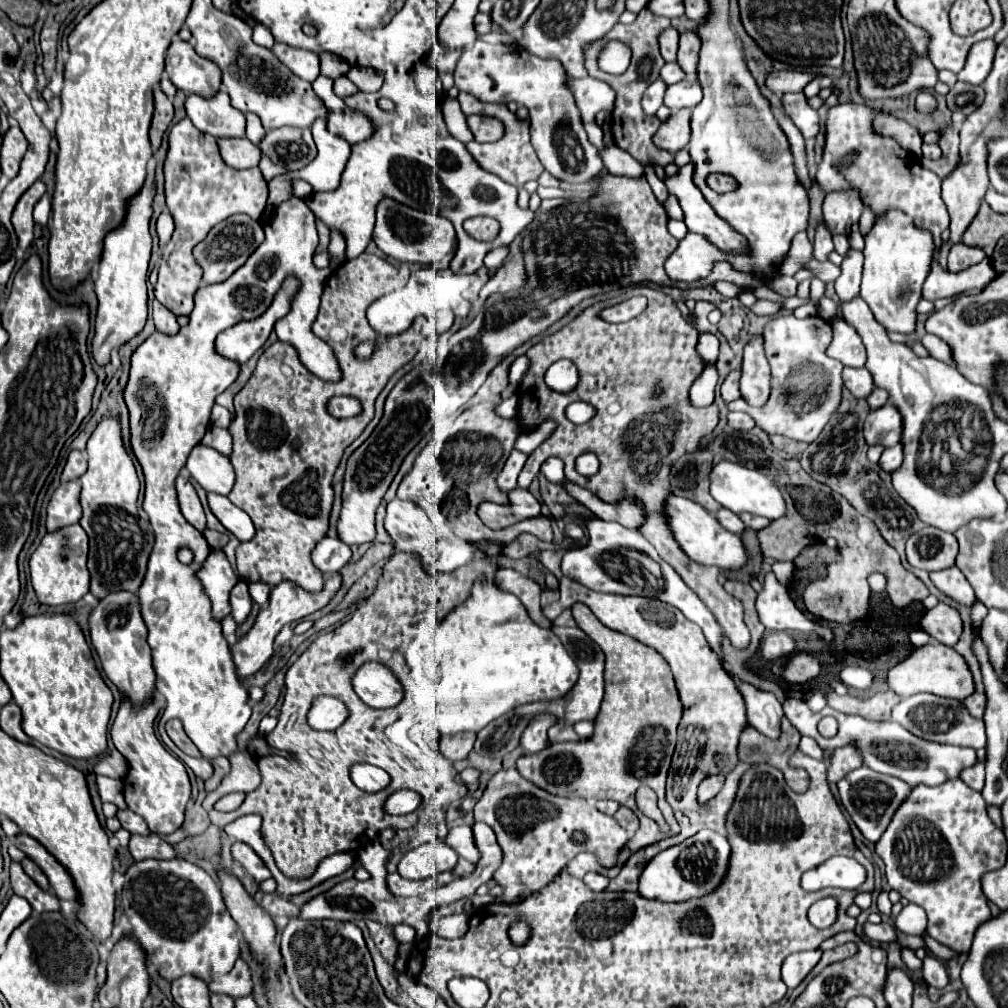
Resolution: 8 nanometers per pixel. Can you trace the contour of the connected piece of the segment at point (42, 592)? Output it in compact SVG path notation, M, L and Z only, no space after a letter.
M79 524L61 528L59 532L53 532L53 534L45 534L39 548L33 552L29 560L31 582L41 604L47 604L47 606L71 604L81 600L83 594L89 592L87 552L89 552L89 540L85 530Z

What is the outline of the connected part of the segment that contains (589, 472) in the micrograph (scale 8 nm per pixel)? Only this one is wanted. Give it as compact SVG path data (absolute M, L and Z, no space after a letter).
M585 454L585 456L581 456L579 458L579 464L577 464L577 470L581 472L581 474L585 474L585 476L593 476L595 472L597 472L597 466L599 464L599 460L597 460L597 456L595 454Z

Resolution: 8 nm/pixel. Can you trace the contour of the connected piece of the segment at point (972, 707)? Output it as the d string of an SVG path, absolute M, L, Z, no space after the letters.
M983 692L971 694L971 696L965 698L965 704L967 704L967 710L969 710L973 716L983 716L985 706L987 706L987 696L985 696Z

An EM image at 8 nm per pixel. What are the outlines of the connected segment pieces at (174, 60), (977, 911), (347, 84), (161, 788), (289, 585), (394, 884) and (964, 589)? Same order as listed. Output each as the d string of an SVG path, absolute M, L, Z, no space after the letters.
M173 38L167 50L165 72L185 94L199 92L199 96L213 96L221 88L219 68L197 56L193 46L181 38Z
M947 780L941 786L915 786L911 796L893 816L875 850L885 862L889 886L907 902L913 902L927 912L927 934L957 952L969 952L975 930L991 918L989 900L981 890L981 876L1007 862L1005 834L987 816L987 804L981 793L967 788L961 780Z
M341 76L339 80L335 80L335 86L333 88L335 88L335 94L339 98L347 98L347 96L353 96L353 94L359 92L359 88L347 76Z
M153 692L151 700L141 706L131 704L129 698L123 700L119 714L111 726L111 738L115 748L127 758L129 774L123 780L123 794L129 810L139 814L151 832L171 834L175 832L185 818L185 806L191 798L191 784L183 762L167 752L163 742L155 734L155 718L159 714L157 692Z
M333 574L325 580L325 586L323 590L319 592L309 592L305 588L301 588L299 584L291 582L291 580L283 580L281 584L277 584L273 590L271 590L271 604L265 606L259 616L257 616L257 622L255 626L233 646L233 658L235 658L235 664L237 664L237 672L239 676L249 676L249 674L255 674L257 670L263 668L263 664L273 656L273 642L275 642L275 636L281 632L281 628L285 624L291 624L295 620L301 620L317 610L321 610L323 606L327 606L331 602L331 598L337 594L341 586L341 574Z
M397 872L387 876L387 886L395 896L415 896L415 882L413 880L403 880Z
M951 566L947 570L939 570L939 572L931 572L931 580L935 582L935 586L941 592L945 592L949 598L957 600L959 604L971 606L977 602L971 584L967 582L967 578L963 576L963 572L957 566Z

